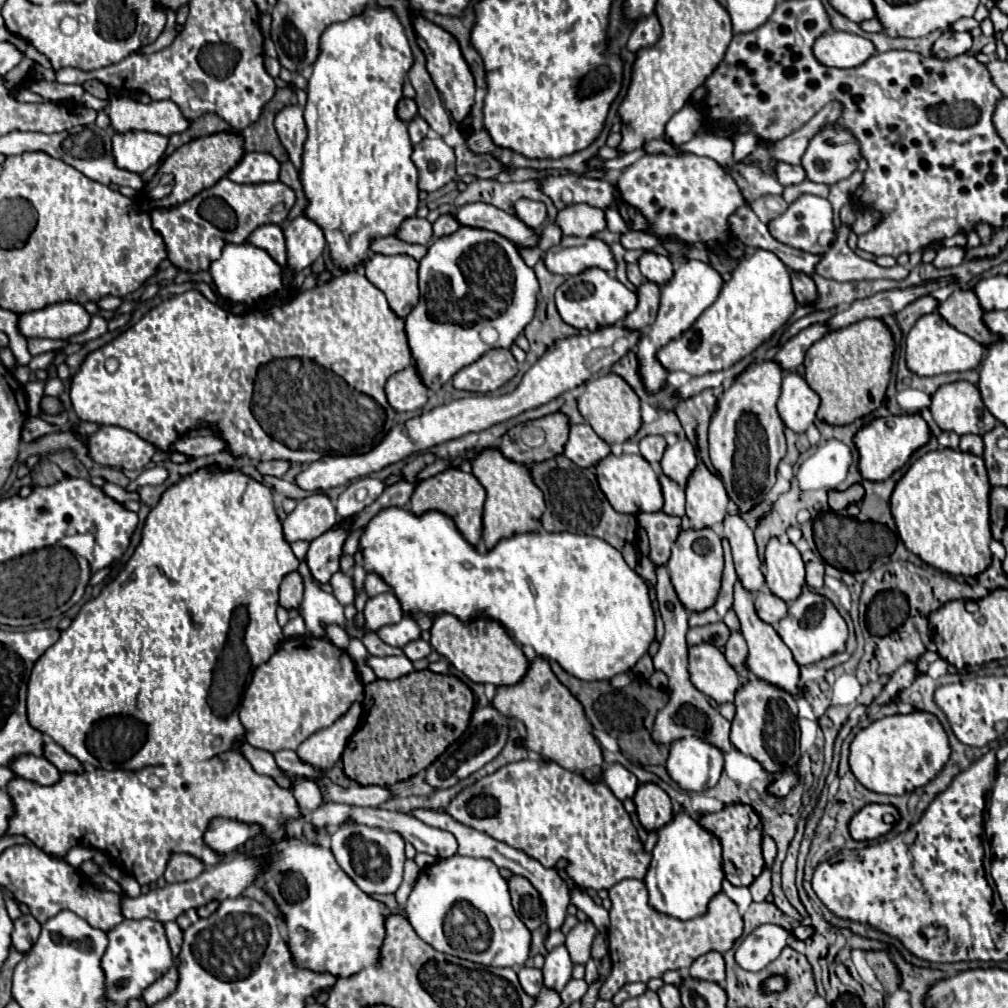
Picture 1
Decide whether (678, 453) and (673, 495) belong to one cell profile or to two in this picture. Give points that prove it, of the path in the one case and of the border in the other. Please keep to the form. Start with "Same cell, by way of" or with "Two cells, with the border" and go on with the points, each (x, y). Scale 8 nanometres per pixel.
Two cells, with the border (659, 471), (664, 472), (664, 475), (667, 475), (670, 479), (673, 479), (674, 481), (676, 481), (676, 483), (685, 486)

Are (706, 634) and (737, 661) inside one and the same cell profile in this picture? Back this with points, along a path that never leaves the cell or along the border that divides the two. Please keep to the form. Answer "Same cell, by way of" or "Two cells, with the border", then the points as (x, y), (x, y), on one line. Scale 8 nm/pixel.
Two cells, with the border (722, 651), (725, 647), (725, 644), (728, 642), (731, 630)

